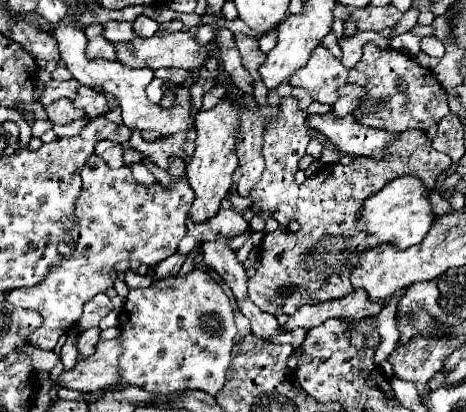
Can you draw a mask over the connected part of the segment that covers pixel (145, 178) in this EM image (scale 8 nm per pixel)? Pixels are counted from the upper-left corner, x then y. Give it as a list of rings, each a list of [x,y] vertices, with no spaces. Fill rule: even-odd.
[[[133,164],[131,166],[131,172],[133,172],[133,178],[139,182],[139,184],[145,184],[145,186],[151,186],[155,184],[155,176],[145,168],[145,164]]]

